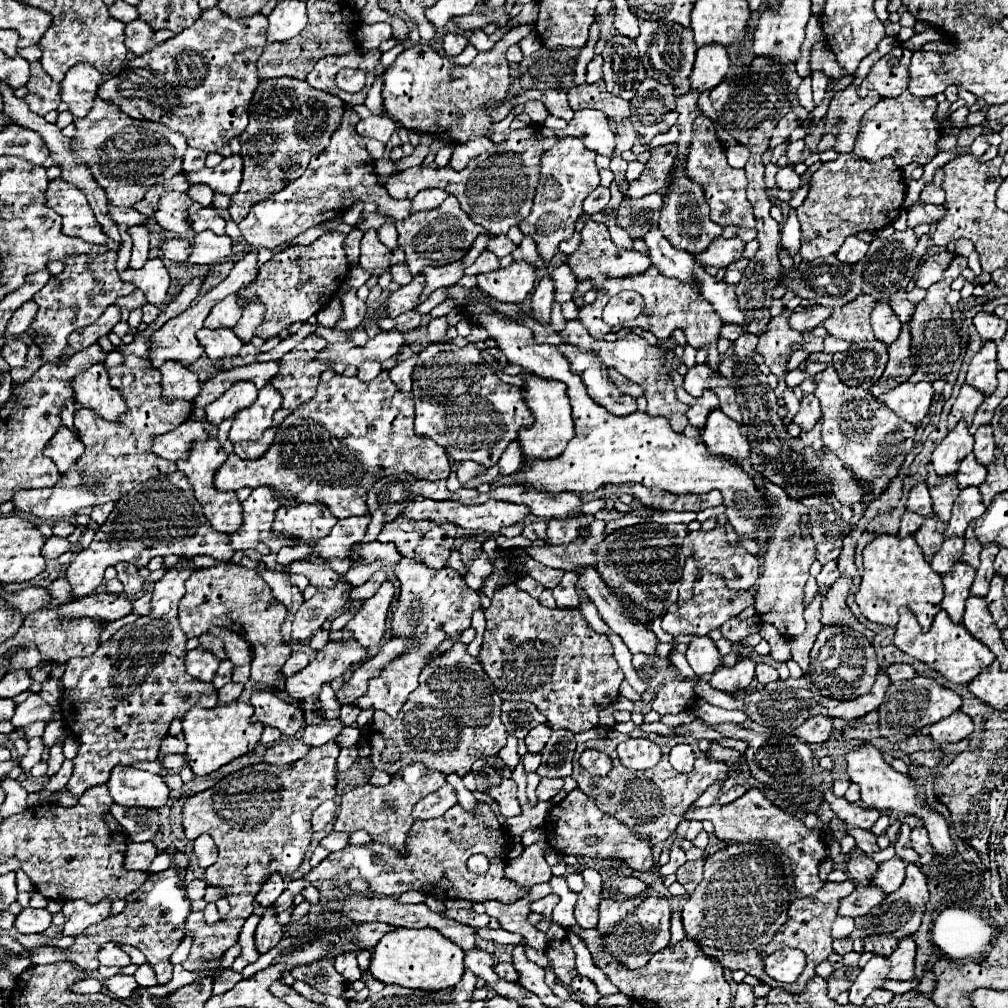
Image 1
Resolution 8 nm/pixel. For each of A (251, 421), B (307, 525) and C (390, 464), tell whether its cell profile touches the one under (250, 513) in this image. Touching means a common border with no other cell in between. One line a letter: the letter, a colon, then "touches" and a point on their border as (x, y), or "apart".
A: apart
B: touches (275, 532)
C: touches (264, 485)

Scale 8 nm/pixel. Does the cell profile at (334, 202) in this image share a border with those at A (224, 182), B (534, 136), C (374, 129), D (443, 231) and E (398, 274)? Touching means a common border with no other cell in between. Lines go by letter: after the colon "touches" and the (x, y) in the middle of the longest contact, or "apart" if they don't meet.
A: apart
B: touches (394, 197)
C: touches (356, 131)
D: touches (403, 219)
E: apart

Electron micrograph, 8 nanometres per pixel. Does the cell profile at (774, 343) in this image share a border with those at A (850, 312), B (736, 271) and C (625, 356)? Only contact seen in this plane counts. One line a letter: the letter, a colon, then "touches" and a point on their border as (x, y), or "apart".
A: apart
B: apart
C: apart

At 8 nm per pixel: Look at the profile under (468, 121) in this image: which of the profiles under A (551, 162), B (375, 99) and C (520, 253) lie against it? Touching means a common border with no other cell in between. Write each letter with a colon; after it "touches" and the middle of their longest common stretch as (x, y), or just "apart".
A: apart
B: touches (381, 92)
C: apart

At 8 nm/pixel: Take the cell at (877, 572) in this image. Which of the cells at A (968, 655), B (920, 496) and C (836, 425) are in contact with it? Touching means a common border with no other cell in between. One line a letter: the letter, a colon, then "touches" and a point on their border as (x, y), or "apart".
A: touches (916, 618)
B: apart
C: apart

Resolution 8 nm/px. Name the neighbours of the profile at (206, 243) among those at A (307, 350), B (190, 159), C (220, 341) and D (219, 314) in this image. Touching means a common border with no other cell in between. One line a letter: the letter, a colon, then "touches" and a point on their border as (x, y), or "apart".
A: apart
B: apart
C: apart
D: apart

